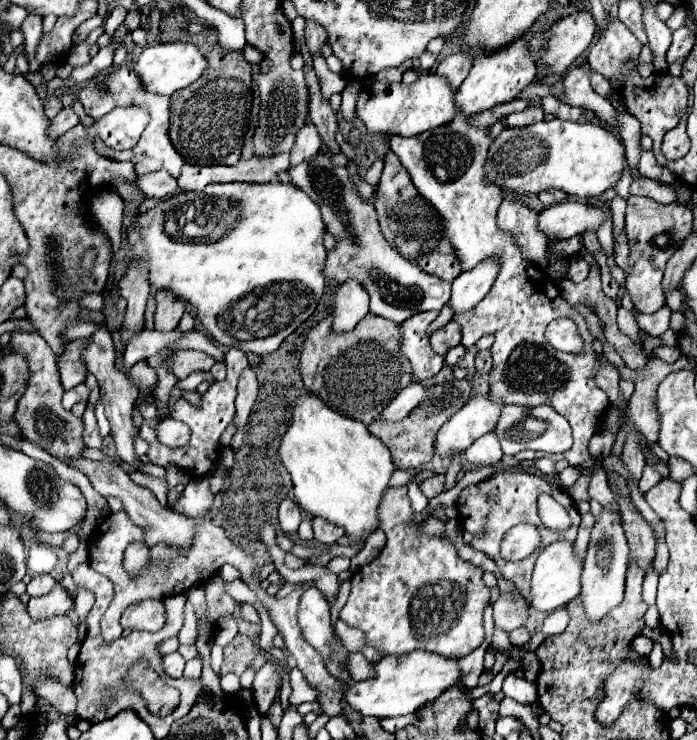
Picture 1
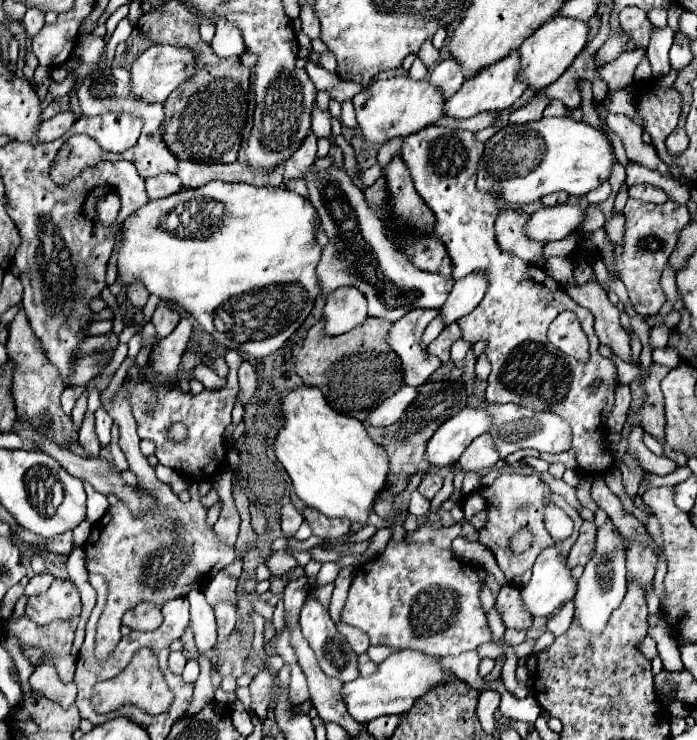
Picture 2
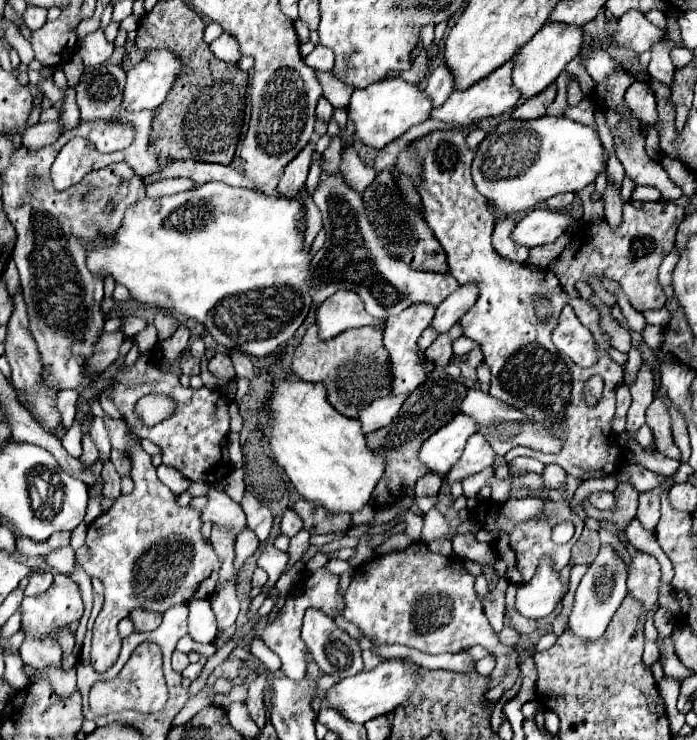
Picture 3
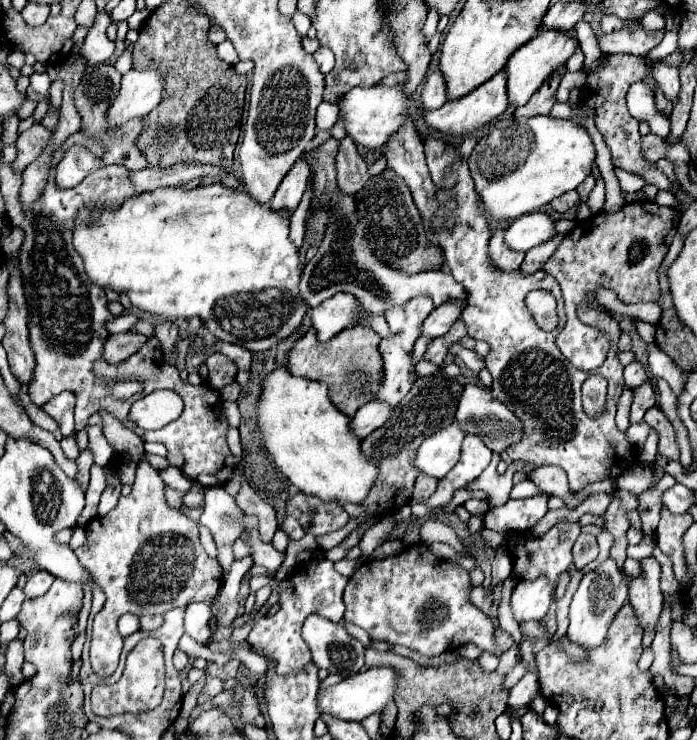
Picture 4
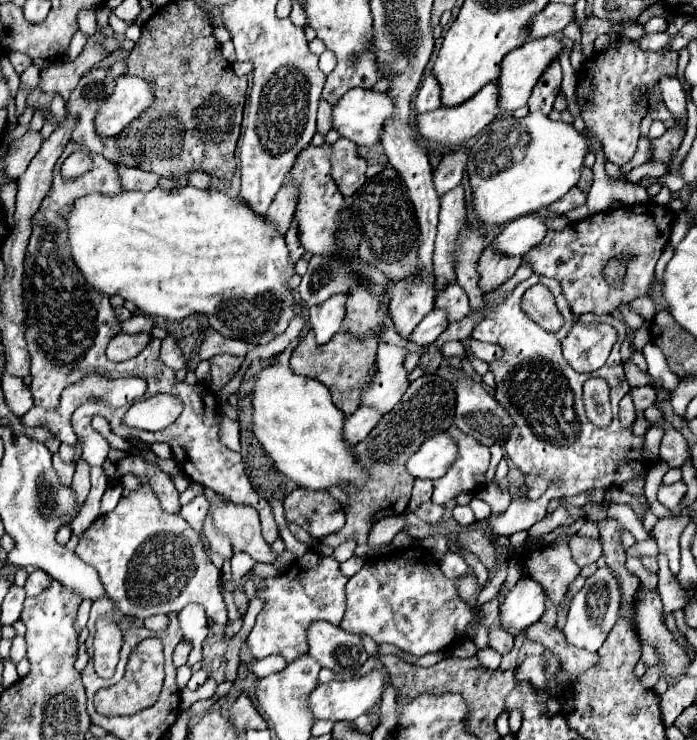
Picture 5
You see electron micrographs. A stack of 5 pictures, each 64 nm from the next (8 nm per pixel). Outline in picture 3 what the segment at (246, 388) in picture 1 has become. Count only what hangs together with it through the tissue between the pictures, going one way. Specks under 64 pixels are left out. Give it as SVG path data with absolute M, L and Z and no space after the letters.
M230 350L228 354L230 354L230 358L234 360L236 376L246 376L248 380L252 380L252 378L254 378L254 370L252 370L250 356L244 356L244 352L236 352L236 350Z

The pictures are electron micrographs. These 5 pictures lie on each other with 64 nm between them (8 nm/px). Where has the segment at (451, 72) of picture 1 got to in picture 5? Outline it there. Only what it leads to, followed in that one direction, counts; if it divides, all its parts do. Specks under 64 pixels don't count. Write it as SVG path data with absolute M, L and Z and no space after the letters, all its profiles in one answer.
M426 76L414 102L414 112L424 114L440 108L440 86L436 84L434 76Z

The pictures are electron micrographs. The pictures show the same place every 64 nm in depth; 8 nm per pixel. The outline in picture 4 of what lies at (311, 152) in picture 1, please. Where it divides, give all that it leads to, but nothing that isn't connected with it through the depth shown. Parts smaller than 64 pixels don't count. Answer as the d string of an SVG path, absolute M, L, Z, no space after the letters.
M298 160L292 170L288 172L288 176L284 176L280 188L276 190L274 198L270 200L270 208L280 212L288 212L292 214L296 210L296 206L300 204L300 198L306 190L306 184L308 184L308 164L306 160Z

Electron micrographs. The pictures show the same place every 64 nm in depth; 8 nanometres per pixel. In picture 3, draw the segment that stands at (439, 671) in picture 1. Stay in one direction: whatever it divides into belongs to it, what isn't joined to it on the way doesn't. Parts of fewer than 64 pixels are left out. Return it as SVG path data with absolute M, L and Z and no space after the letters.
M392 658L386 660L382 664L378 664L374 670L370 672L360 672L356 676L350 678L342 678L338 684L334 684L328 692L326 692L326 700L332 708L336 708L346 720L350 722L366 722L372 720L376 716L388 714L394 708L398 708L404 700L408 700L410 692L416 688L418 684L418 674L412 674L406 666L408 660L400 660L400 658Z

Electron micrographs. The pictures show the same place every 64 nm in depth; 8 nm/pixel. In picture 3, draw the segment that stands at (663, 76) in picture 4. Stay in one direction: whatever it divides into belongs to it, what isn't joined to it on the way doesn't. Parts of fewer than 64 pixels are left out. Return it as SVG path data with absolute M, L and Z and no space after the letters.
M664 40L656 42L656 44L652 46L652 60L650 60L650 64L648 64L648 72L650 72L650 76L652 76L654 80L658 80L658 82L662 82L662 84L666 84L666 86L672 86L676 68L672 66L668 54L670 54L670 50L666 48Z

